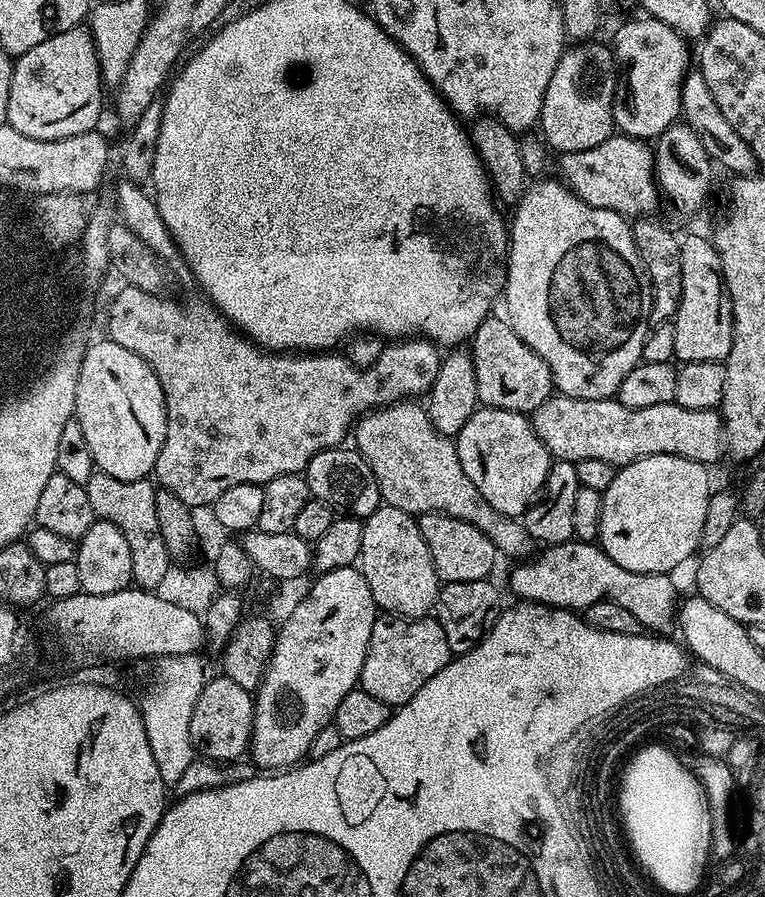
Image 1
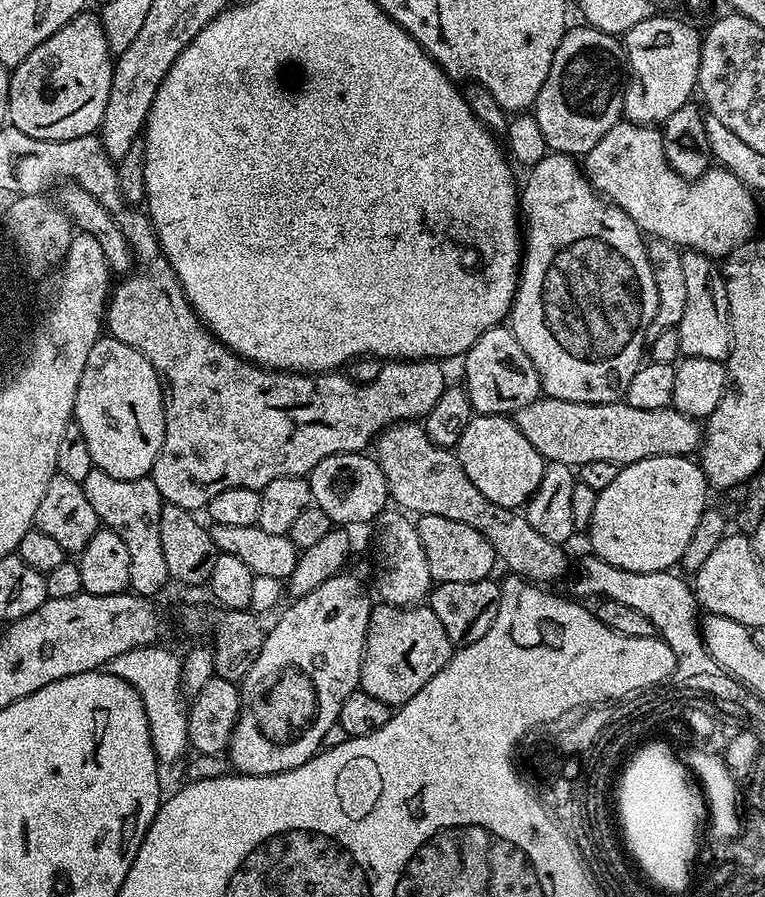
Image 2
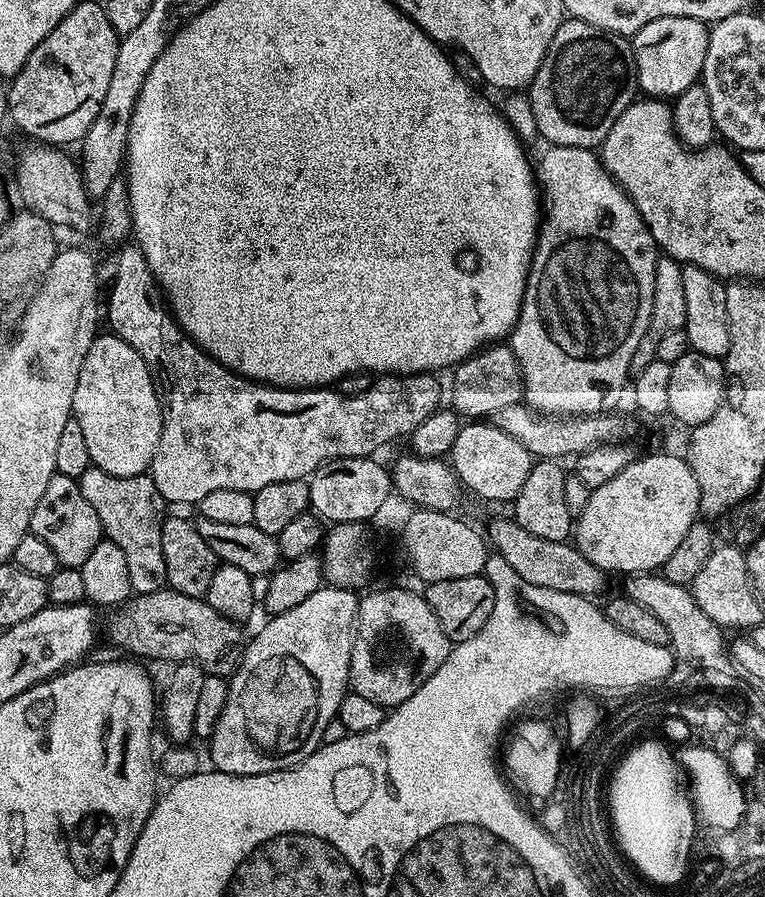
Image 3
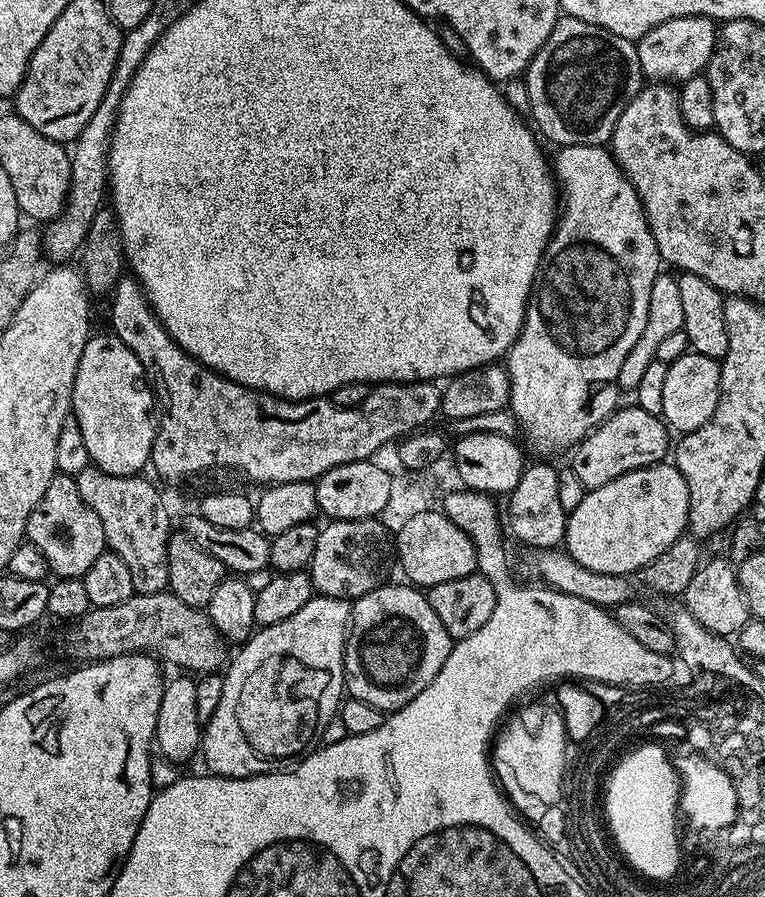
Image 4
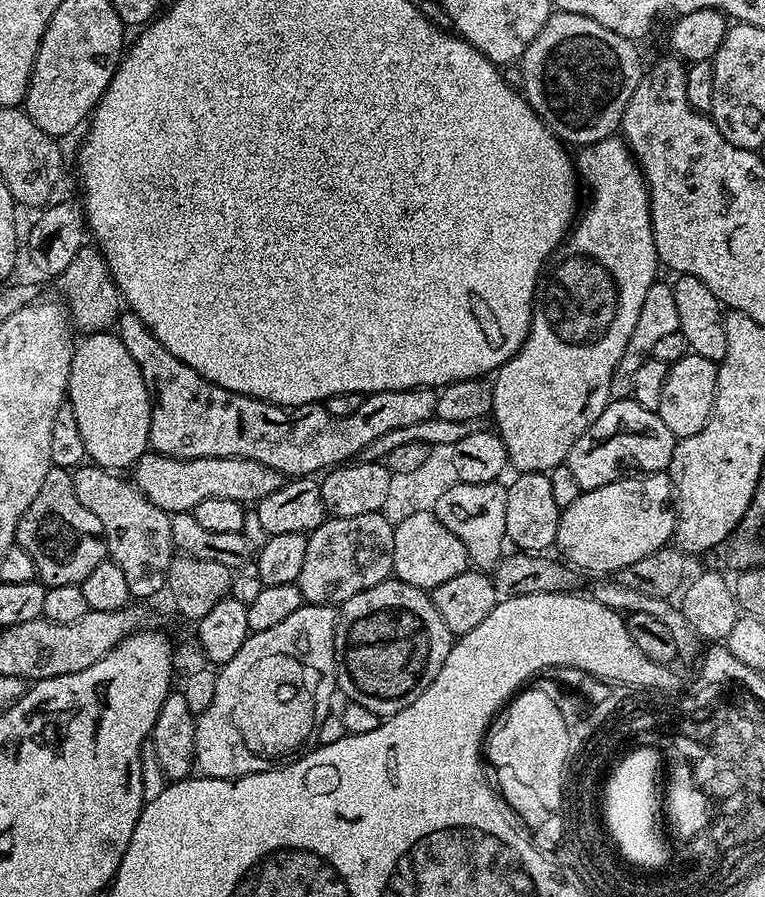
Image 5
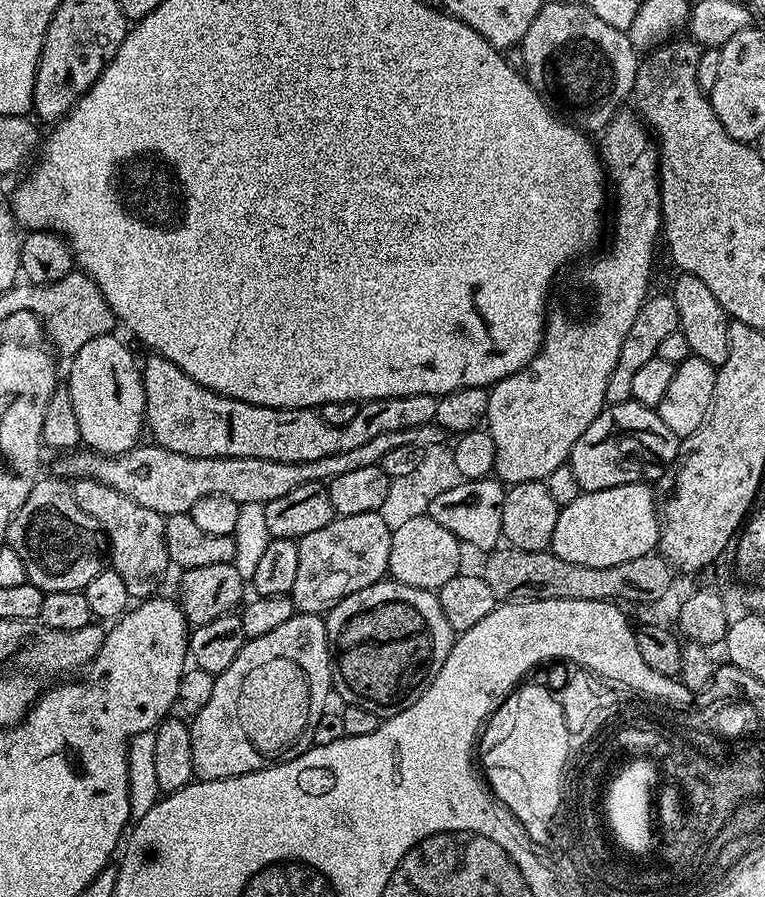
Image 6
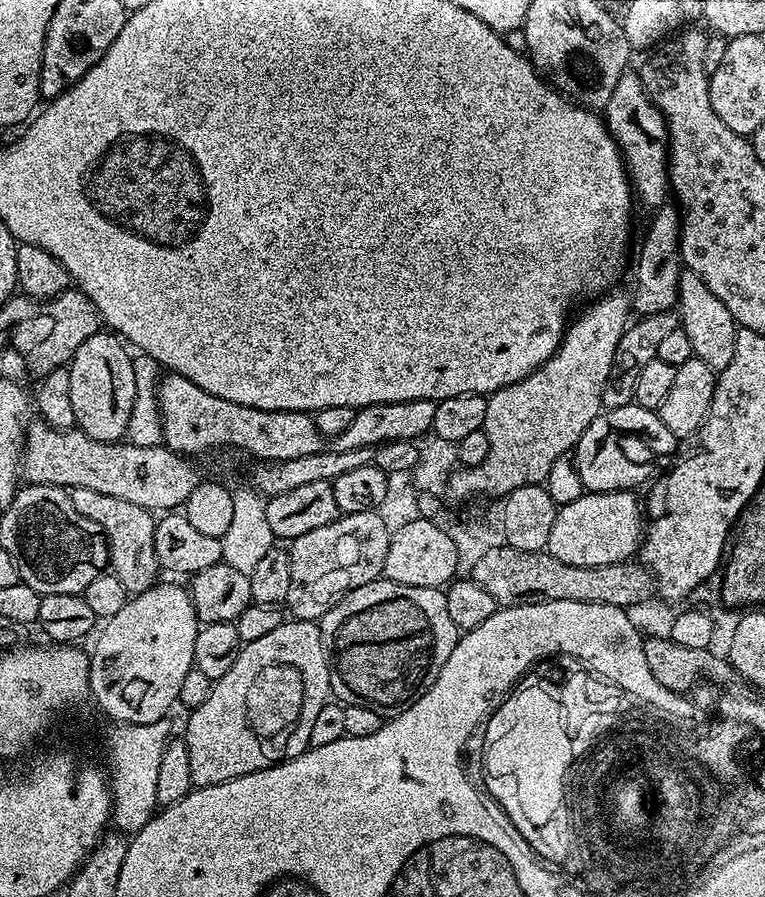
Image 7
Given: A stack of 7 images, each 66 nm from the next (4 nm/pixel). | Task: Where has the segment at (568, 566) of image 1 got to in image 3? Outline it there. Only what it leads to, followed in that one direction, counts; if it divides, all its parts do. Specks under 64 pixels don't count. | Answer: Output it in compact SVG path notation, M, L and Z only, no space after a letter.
M636 574L629 580L632 581L629 582L628 589L626 589L628 599L646 606L658 617L662 626L666 626L670 644L680 644L680 652L684 652L684 656L692 656L692 644L688 644L688 636L696 636L696 656L700 656L700 660L704 660L704 656L712 656L712 660L708 660L708 664L712 664L712 670L713 668L725 669L727 666L733 665L729 649L726 647L726 640L724 644L725 633L714 621L706 618L706 614L702 614L702 606L698 606L698 602L694 602L691 591L685 585L670 582L662 574Z

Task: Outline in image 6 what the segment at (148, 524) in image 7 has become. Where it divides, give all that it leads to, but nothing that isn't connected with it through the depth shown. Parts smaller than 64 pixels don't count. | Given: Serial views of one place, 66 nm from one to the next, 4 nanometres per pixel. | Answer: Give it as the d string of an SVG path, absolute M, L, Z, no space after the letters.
M72 480L71 486L74 502L100 523L108 537L110 567L121 576L129 597L136 602L149 599L159 586L164 571L170 568L164 538L165 517L154 510L146 510L146 506L138 506L134 498L126 498L126 494L118 494L118 490L97 480Z

